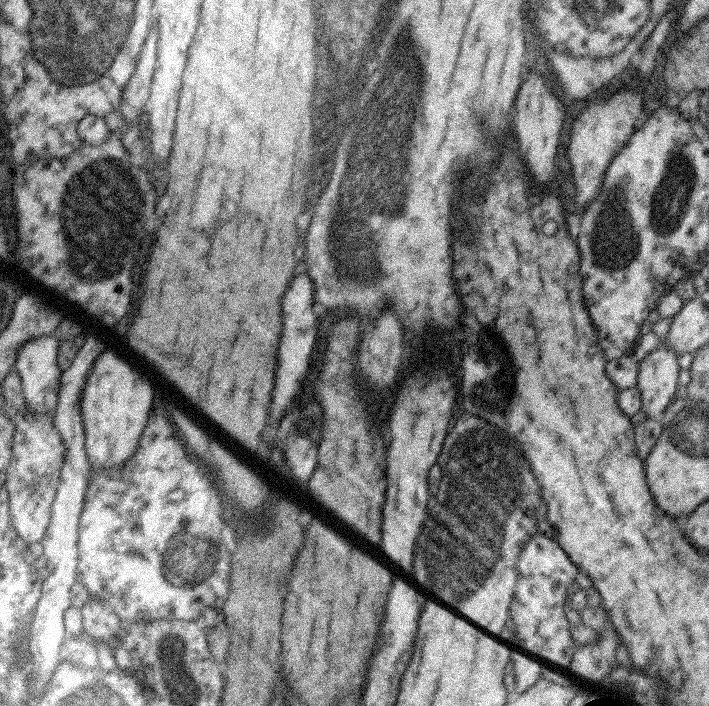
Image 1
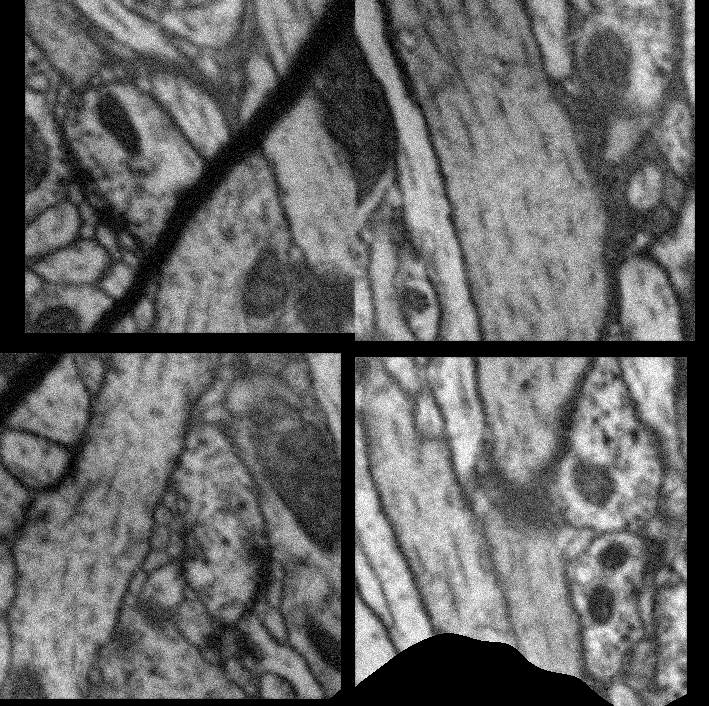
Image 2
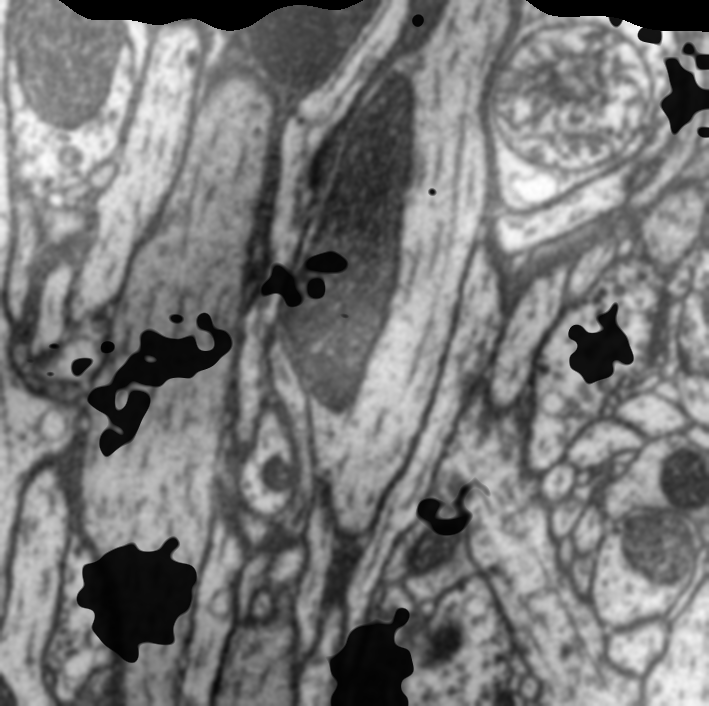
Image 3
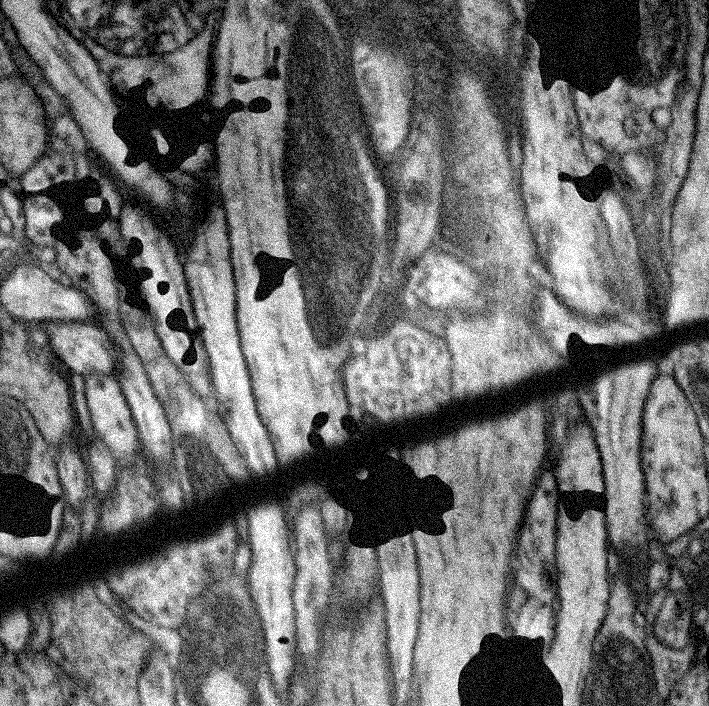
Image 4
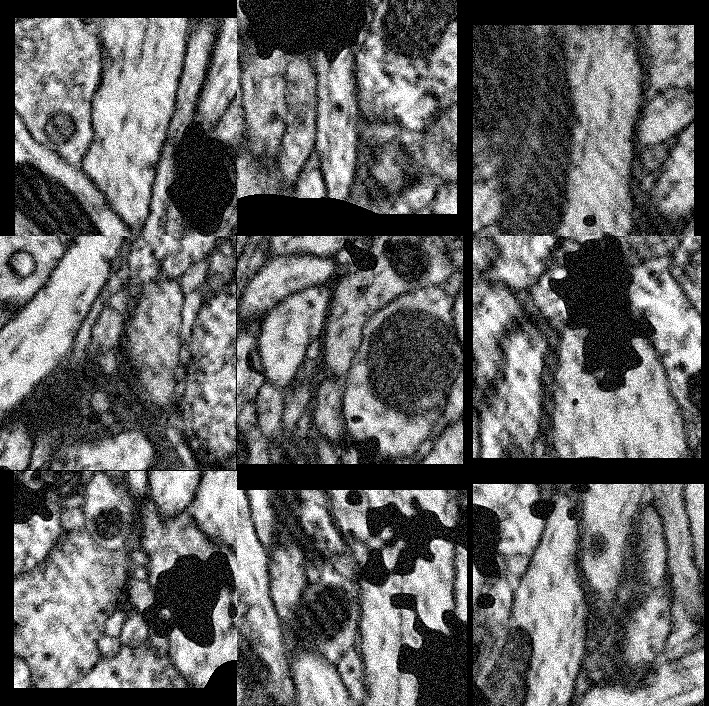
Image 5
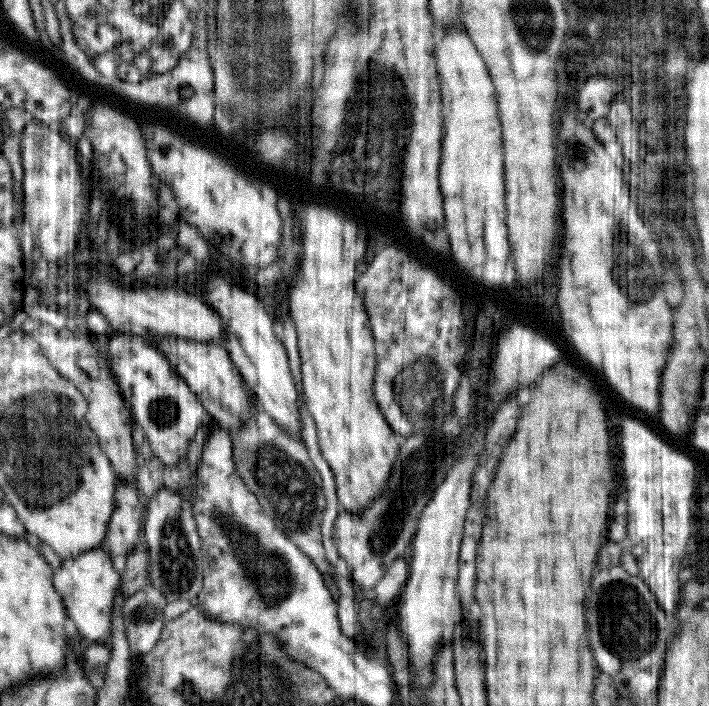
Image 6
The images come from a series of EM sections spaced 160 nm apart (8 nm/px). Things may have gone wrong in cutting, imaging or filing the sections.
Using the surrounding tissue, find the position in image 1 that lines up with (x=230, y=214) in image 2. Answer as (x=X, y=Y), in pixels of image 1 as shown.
(x=526, y=325)

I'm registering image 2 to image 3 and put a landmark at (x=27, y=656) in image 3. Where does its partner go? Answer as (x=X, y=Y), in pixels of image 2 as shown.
(x=658, y=493)

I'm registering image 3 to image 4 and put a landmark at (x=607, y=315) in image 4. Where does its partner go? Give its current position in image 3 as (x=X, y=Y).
(x=70, y=335)

